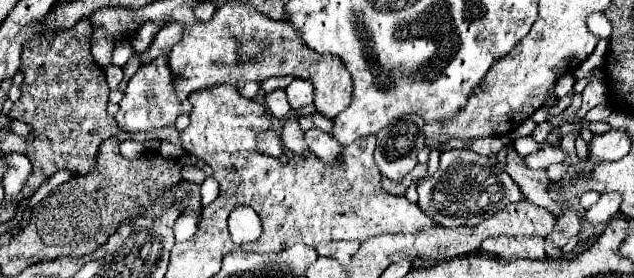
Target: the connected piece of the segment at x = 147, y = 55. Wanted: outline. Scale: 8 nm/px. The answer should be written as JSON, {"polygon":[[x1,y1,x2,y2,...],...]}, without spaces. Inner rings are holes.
{"polygon":[[181,22,165,24,165,26,159,30,159,34,155,36,155,40,151,42,151,46,149,46,143,54,139,54,139,56,141,56,141,62,143,62,143,64,149,64,153,58,169,54,169,50,183,38,183,30,185,30,185,28,183,28]]}

